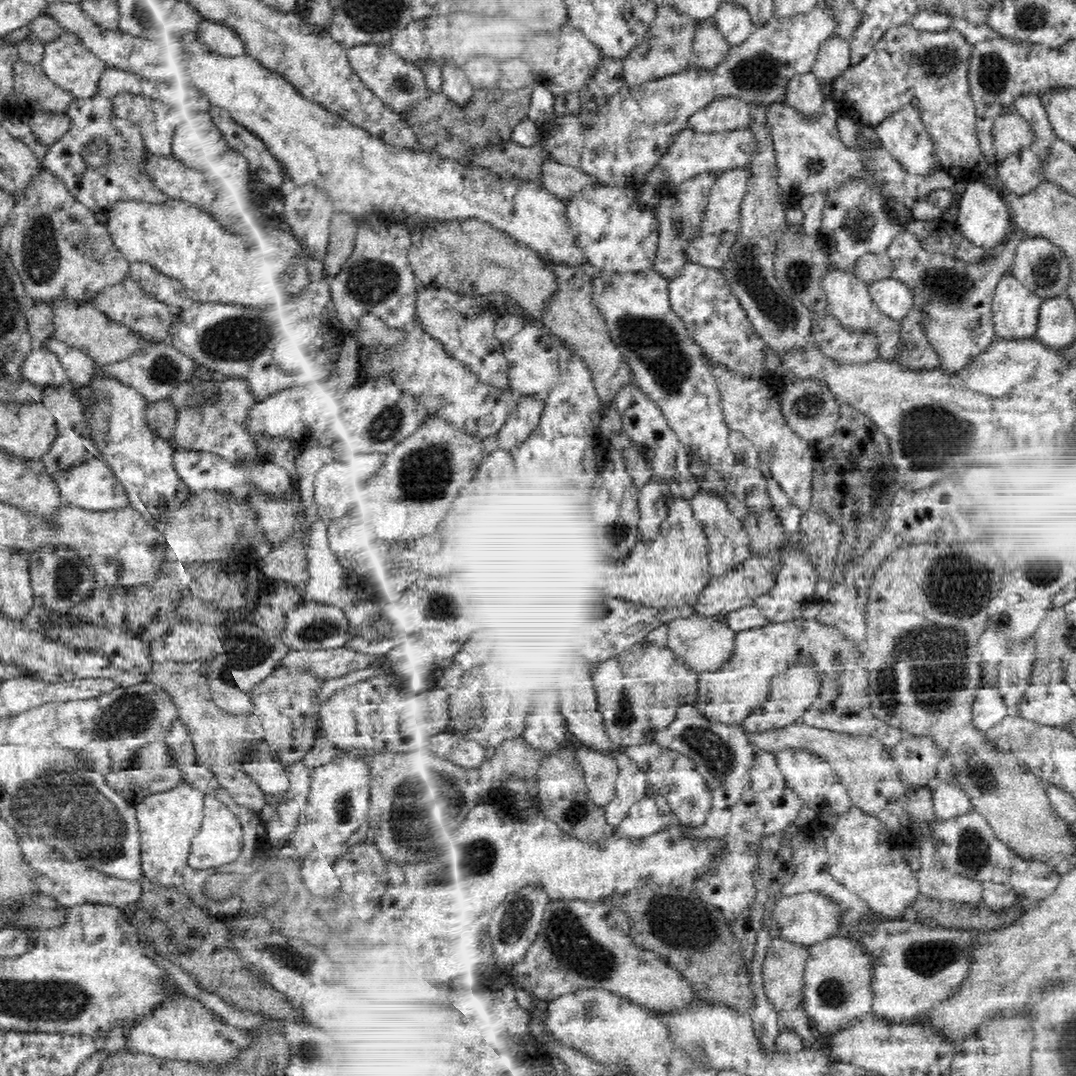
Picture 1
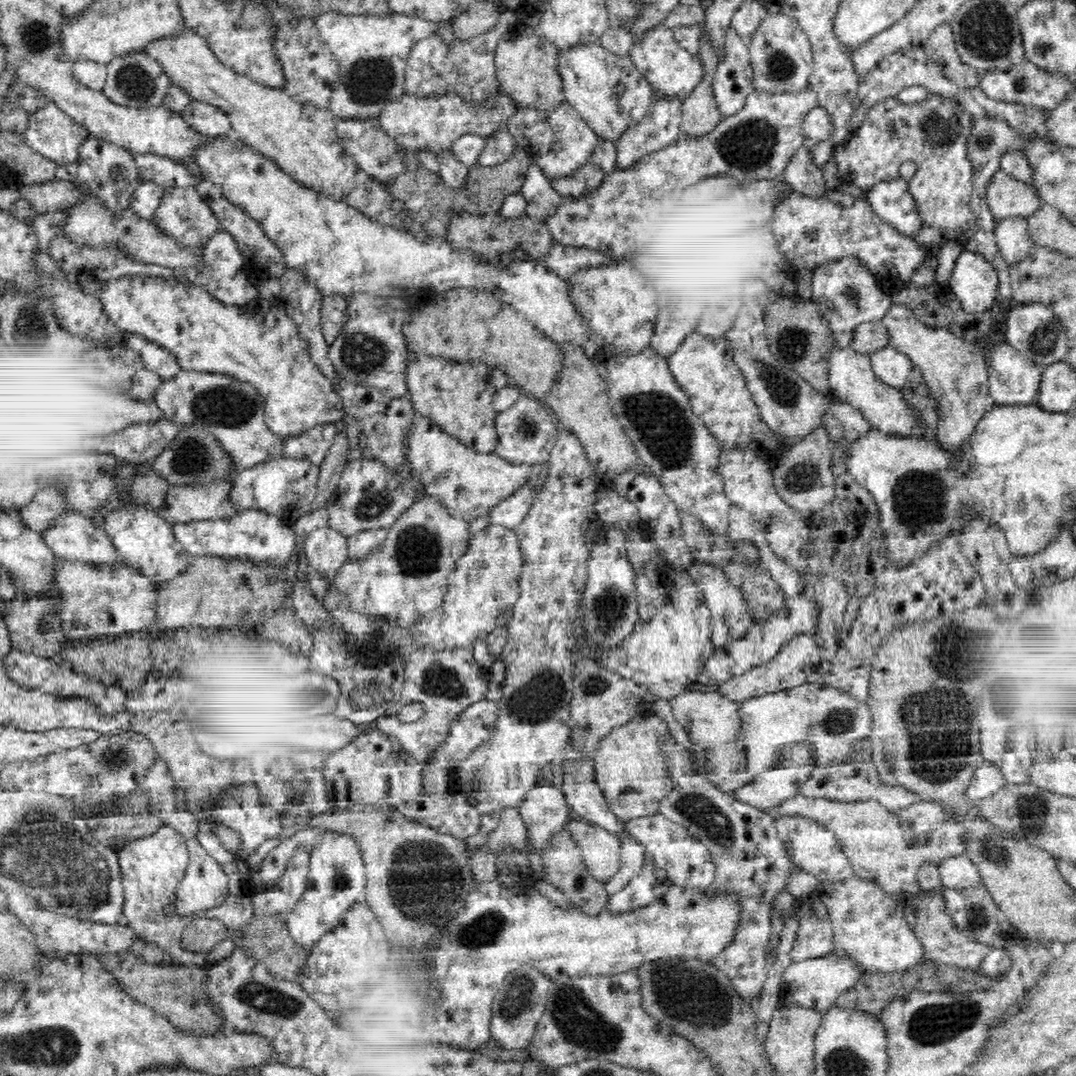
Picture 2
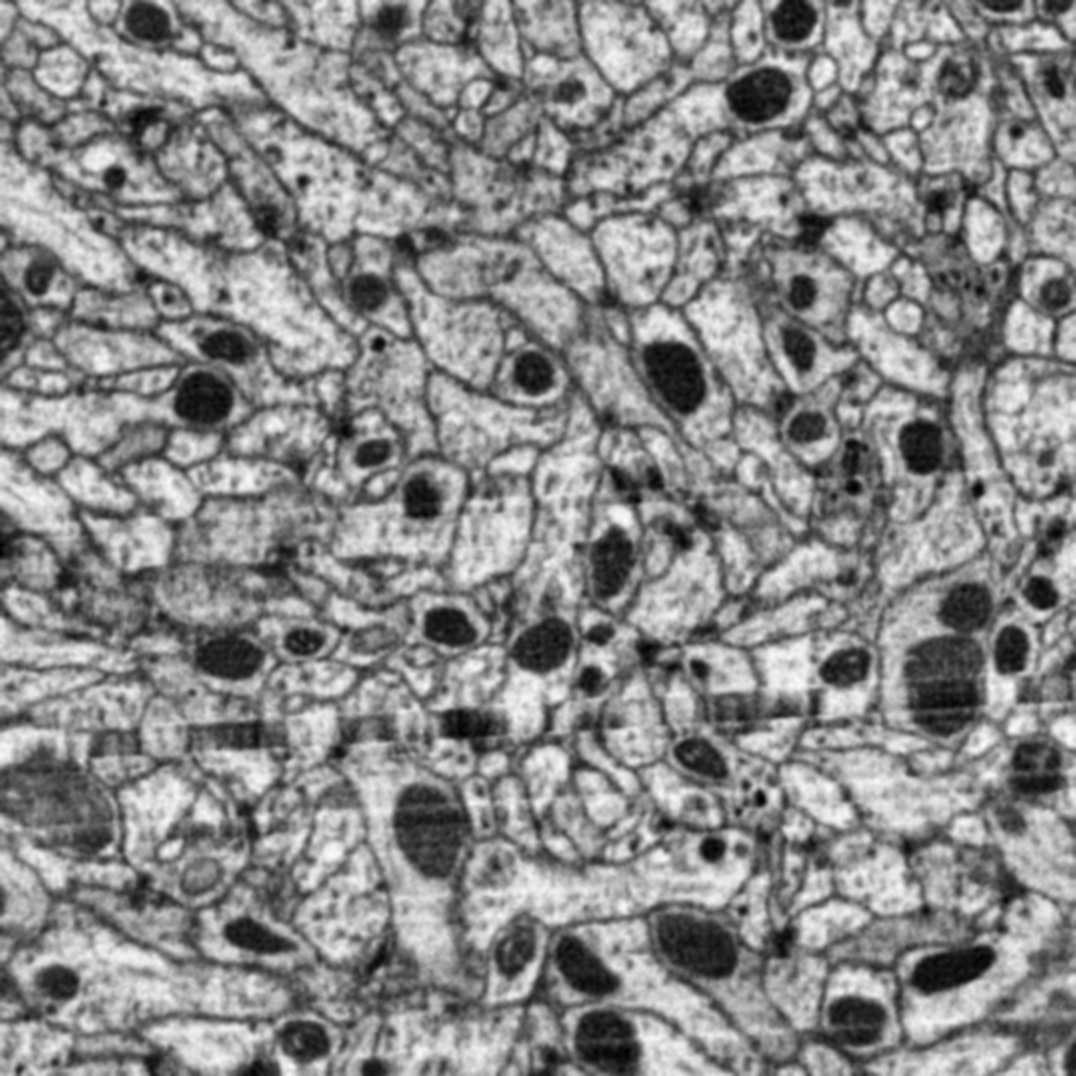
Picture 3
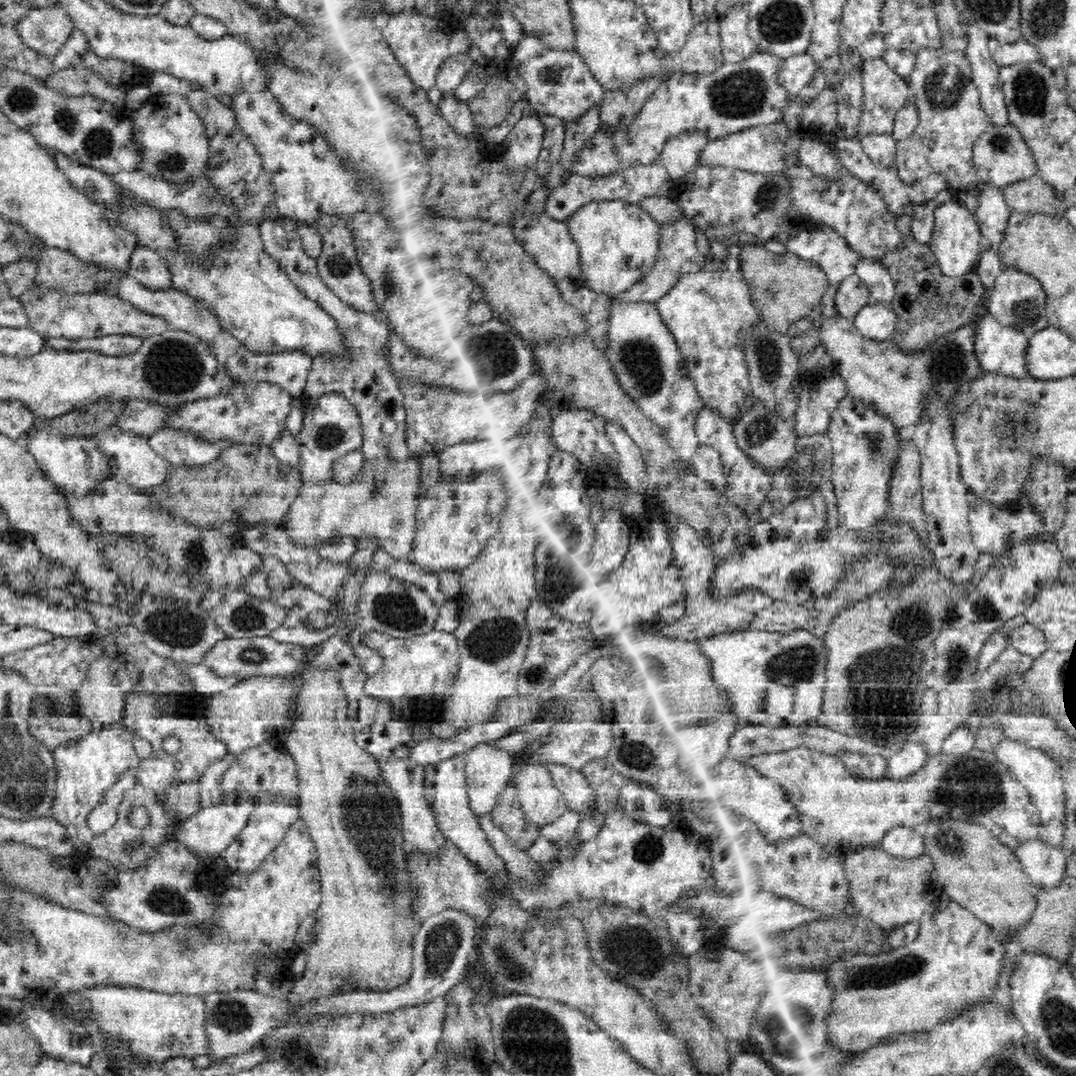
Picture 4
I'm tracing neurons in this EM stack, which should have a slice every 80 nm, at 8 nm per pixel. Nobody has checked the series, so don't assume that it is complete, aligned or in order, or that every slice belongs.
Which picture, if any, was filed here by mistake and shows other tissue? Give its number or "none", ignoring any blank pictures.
none

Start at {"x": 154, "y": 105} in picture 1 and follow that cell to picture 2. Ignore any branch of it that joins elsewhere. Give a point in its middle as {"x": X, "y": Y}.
{"x": 146, "y": 201}

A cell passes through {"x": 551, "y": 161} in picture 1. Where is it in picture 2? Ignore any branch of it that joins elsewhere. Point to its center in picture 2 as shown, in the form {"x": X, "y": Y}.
{"x": 563, "y": 260}

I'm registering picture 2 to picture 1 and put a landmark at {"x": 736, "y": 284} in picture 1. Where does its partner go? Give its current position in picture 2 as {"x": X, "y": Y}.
{"x": 733, "y": 354}

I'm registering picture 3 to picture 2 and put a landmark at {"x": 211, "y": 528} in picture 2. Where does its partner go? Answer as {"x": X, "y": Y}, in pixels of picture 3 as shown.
{"x": 220, "y": 467}

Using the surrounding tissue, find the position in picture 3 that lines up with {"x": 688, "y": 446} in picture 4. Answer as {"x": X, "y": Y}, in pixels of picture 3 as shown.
{"x": 729, "y": 453}

